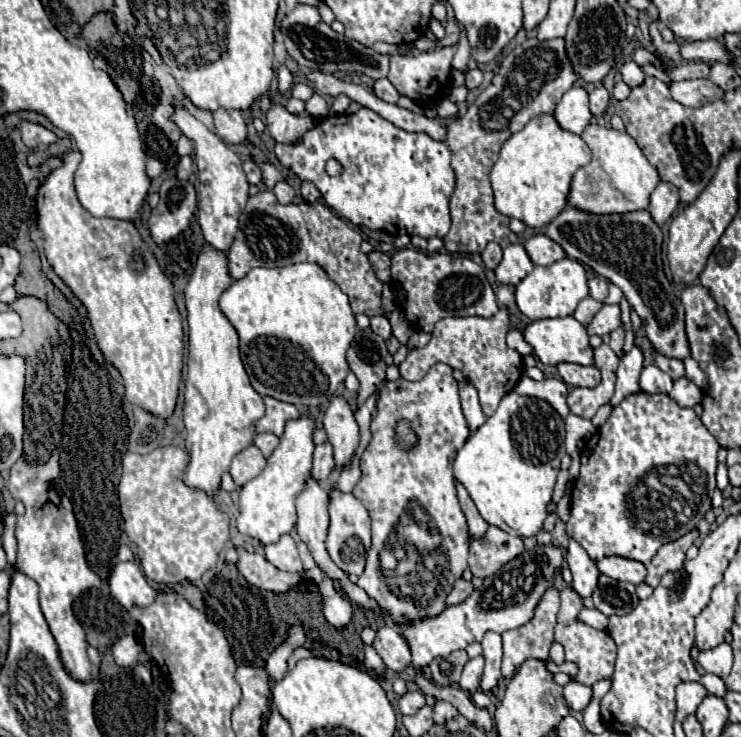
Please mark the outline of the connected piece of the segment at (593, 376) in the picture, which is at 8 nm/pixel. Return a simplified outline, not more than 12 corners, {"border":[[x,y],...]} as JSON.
{"border":[[557,366],[565,384],[591,388],[599,384],[595,366]]}

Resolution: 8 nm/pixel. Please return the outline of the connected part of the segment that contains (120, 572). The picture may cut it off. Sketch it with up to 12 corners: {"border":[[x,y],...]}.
{"border":[[117,562],[111,596],[123,606],[149,606],[157,592],[143,570]]}

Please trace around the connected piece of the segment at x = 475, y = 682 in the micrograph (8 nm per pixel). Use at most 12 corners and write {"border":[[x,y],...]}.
{"border":[[483,656],[465,664],[459,686],[467,692],[479,690]]}

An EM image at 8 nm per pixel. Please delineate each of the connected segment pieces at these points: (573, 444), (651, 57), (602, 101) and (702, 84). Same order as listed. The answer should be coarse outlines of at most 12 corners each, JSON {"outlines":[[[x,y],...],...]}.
{"outlines":[[[575,414],[565,418],[571,476],[579,474],[577,440],[595,432],[595,426]],[[637,48],[633,54],[639,66],[659,66],[661,62],[653,52]],[[601,86],[589,94],[591,114],[601,116],[609,106],[609,92]],[[711,80],[669,84],[673,98],[689,108],[719,100],[725,92]]]}

